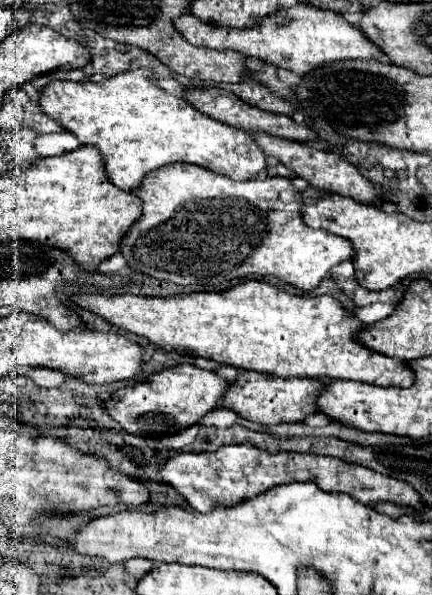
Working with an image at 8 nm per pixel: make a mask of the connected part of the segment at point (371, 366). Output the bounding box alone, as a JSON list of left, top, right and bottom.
[72,280,416,386]

